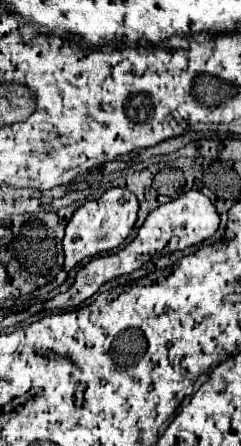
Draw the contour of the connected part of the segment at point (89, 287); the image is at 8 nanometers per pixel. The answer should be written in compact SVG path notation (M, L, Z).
M189 190L181 198L177 198L173 202L167 202L167 204L159 206L157 210L153 210L147 216L147 220L143 222L143 226L137 232L137 236L133 238L133 242L127 244L123 250L119 250L115 254L93 258L85 268L81 268L77 272L75 284L65 294L59 294L53 300L43 302L41 304L43 308L37 312L79 306L85 300L89 300L111 278L117 278L117 276L123 276L123 274L131 274L131 272L139 270L143 264L147 264L149 260L153 260L155 256L159 258L159 256L171 254L175 250L185 250L189 246L195 246L195 244L211 238L219 230L219 222L221 220L219 220L219 214L217 214L217 208L213 206L213 202L205 194L201 194L199 190Z

